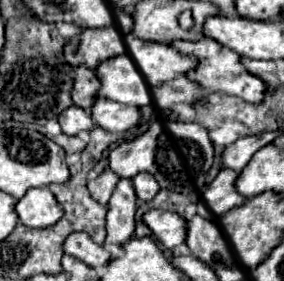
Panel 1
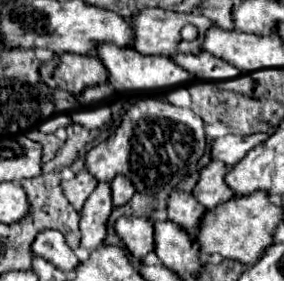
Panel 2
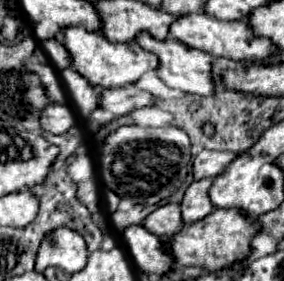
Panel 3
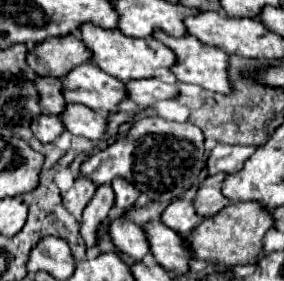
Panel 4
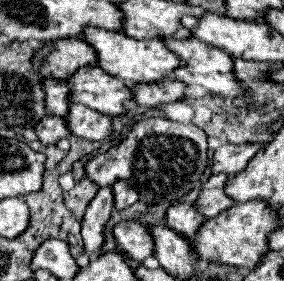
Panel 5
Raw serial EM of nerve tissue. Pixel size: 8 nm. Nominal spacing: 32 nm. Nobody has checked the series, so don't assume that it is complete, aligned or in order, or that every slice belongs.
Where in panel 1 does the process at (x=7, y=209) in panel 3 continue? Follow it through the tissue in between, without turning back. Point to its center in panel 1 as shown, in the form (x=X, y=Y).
(x=39, y=210)

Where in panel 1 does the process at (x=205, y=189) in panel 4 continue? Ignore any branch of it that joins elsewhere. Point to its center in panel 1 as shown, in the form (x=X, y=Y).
(x=218, y=197)

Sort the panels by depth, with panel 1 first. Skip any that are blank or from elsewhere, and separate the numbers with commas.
1, 2, 5, 4, 3

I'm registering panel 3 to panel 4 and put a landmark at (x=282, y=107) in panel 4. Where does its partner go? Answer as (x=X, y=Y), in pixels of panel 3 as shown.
(x=273, y=111)

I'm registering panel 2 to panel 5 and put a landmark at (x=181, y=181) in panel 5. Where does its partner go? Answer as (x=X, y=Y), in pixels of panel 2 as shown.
(x=176, y=165)

